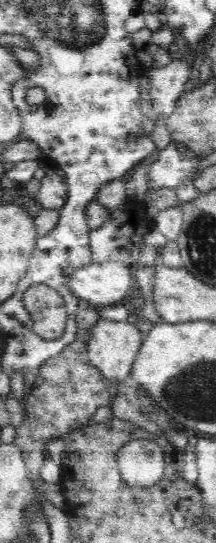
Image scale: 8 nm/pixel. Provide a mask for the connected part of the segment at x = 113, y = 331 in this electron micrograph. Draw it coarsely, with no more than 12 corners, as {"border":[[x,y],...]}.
{"border":[[99,317],[89,362],[114,386],[130,382],[142,333]]}

